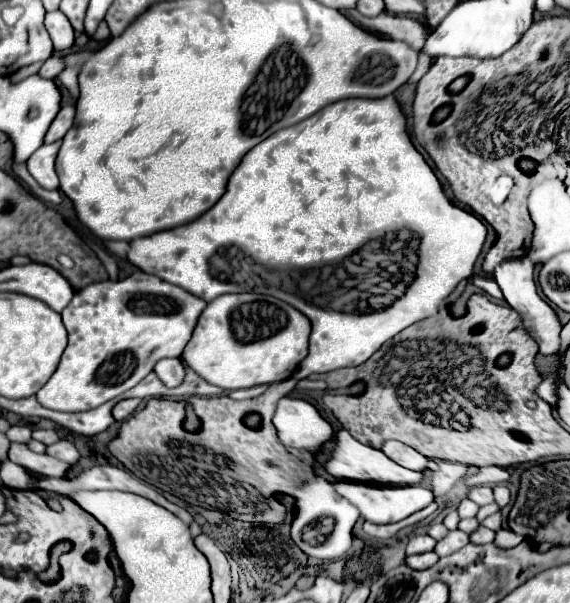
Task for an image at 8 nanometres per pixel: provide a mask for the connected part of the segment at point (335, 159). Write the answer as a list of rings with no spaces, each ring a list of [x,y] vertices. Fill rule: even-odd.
[[[389,94],[389,98],[377,100],[347,98],[333,102],[303,122],[271,134],[245,154],[229,178],[227,194],[211,210],[181,228],[133,240],[127,258],[143,272],[181,286],[205,302],[229,292],[257,292],[295,306],[311,320],[313,332],[309,354],[293,376],[311,376],[335,368],[359,366],[395,334],[437,314],[441,300],[461,280],[473,276],[485,238],[485,224],[453,206],[443,194],[437,176],[411,144],[405,116],[397,100]],[[401,228],[415,230],[421,240],[415,280],[393,306],[385,306],[385,310],[361,310],[365,302],[353,302],[349,298],[349,290],[353,290],[353,274],[349,270],[381,270],[381,266],[377,266],[373,254],[357,254],[357,250],[377,234]]]

